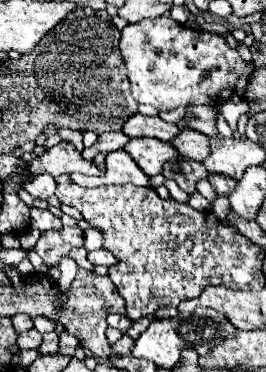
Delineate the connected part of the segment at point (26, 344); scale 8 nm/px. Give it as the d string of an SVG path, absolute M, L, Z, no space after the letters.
M32 328L32 330L28 330L28 332L24 332L24 334L18 336L18 348L20 350L38 348L40 344L42 344L42 334L36 328Z

